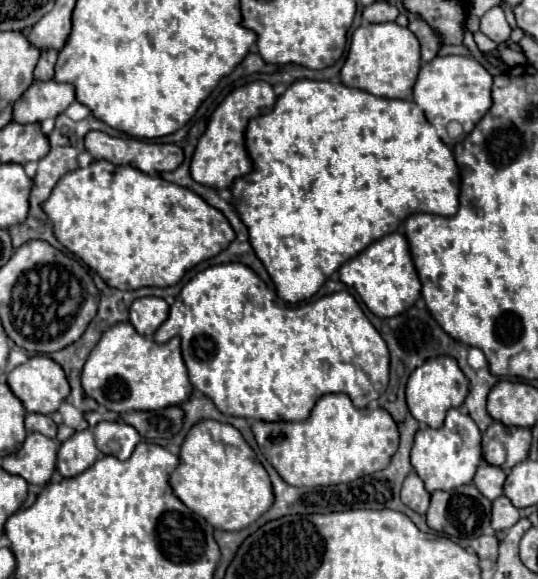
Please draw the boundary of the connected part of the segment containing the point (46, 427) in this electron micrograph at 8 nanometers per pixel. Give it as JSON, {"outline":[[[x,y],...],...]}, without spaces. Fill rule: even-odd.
{"outline":[[[26,414],[26,430],[40,432],[48,438],[56,438],[56,424],[50,416],[44,414]]]}

